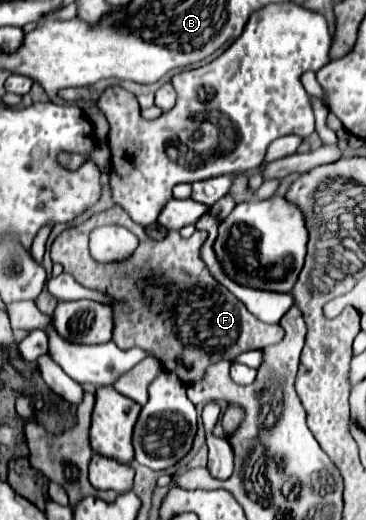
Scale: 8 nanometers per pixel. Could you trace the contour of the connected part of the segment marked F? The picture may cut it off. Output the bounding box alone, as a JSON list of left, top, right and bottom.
[51,207,283,385]

